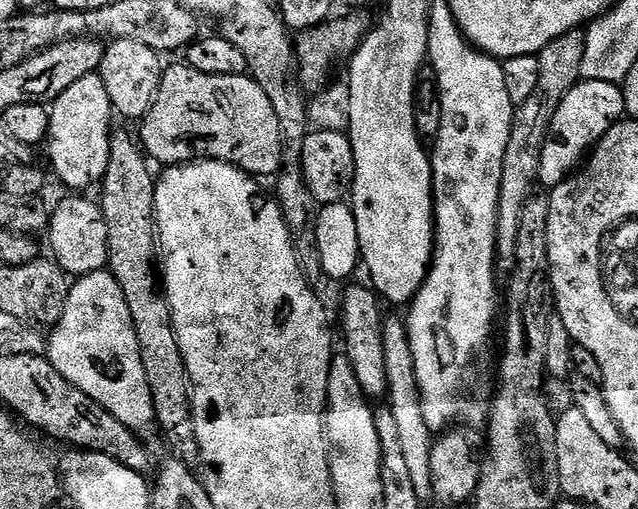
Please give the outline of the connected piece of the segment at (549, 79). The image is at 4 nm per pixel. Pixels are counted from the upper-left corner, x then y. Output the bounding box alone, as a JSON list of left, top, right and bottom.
[496,31,584,272]

